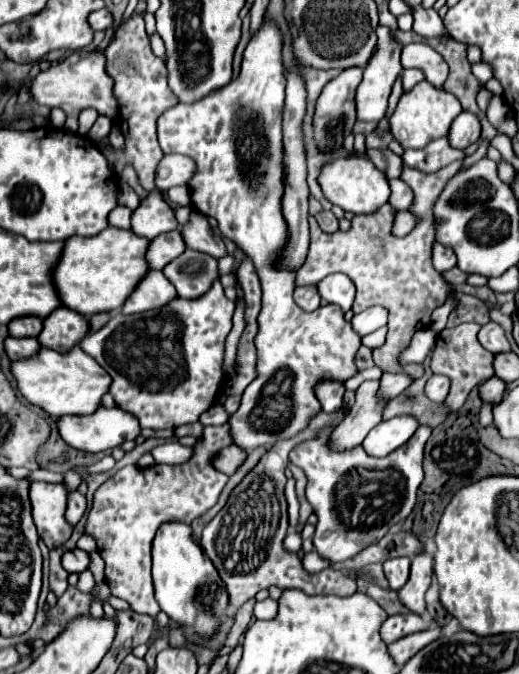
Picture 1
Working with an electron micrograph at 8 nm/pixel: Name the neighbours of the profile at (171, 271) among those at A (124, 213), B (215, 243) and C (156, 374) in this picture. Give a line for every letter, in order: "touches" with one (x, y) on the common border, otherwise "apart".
A: apart
B: touches (203, 252)
C: touches (200, 294)

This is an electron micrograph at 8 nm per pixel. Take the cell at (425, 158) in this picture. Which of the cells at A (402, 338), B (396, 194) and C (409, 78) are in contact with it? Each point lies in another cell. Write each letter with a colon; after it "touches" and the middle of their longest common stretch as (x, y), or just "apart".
A: touches (431, 172)
B: apart
C: apart

